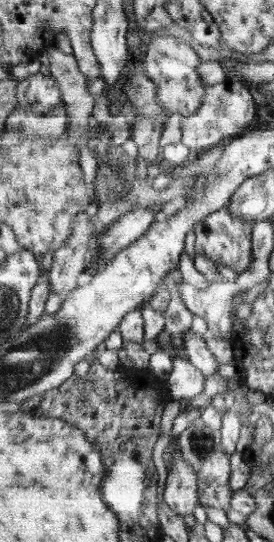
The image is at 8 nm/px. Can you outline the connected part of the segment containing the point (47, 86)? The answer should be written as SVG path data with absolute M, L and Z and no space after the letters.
M40 73L21 80L17 86L17 95L19 108L29 109L33 113L49 113L64 103L58 81L51 75Z

